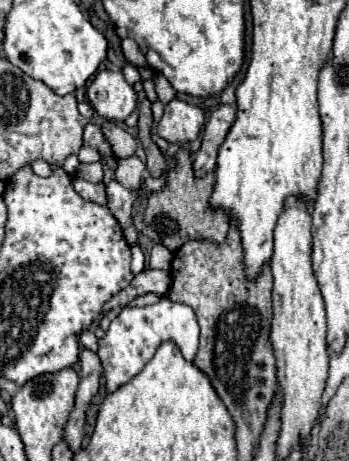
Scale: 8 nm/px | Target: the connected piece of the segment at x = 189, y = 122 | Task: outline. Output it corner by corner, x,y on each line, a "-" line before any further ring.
182,100
166,104
164,116
158,122
156,134
168,142
190,142
196,140
204,126
204,112

